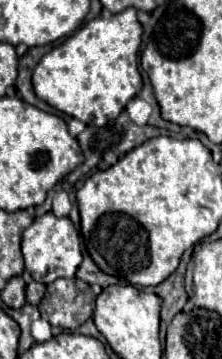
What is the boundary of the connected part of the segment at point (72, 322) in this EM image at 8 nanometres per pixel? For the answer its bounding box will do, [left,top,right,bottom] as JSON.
[40,278,96,332]

